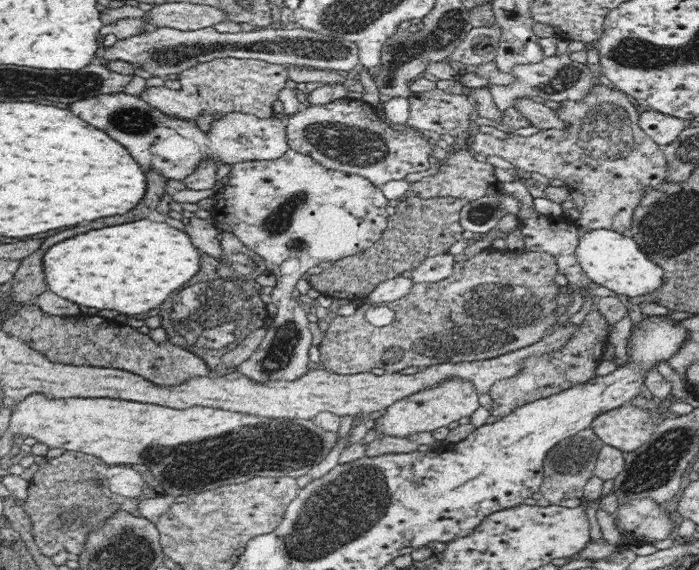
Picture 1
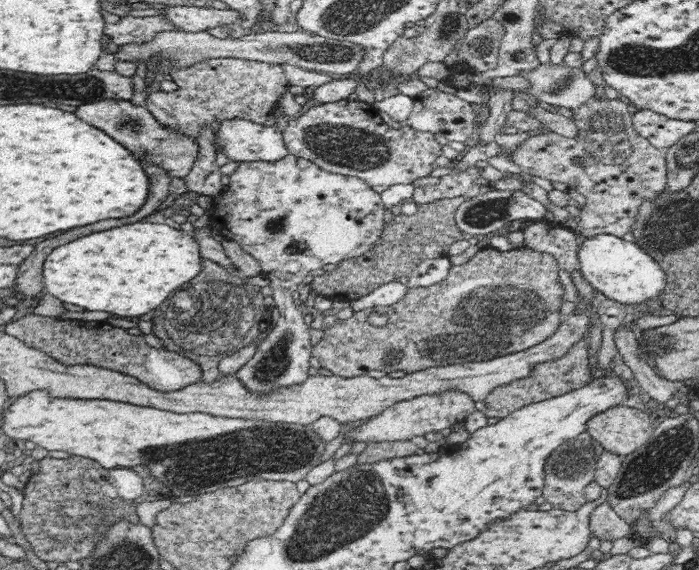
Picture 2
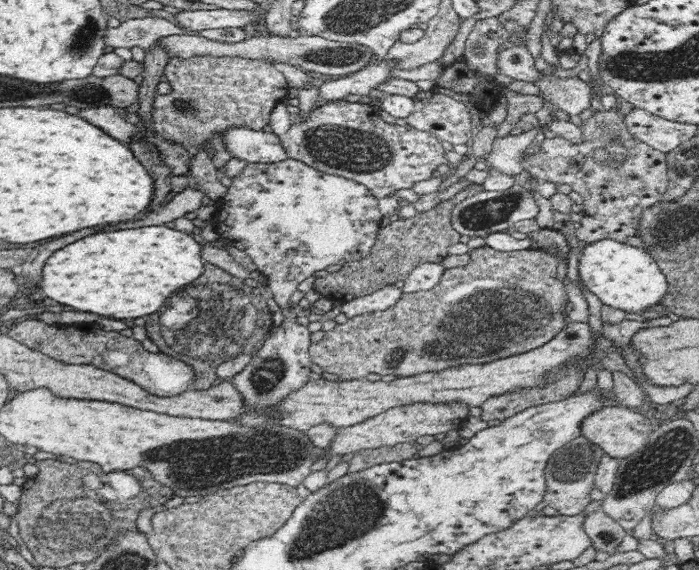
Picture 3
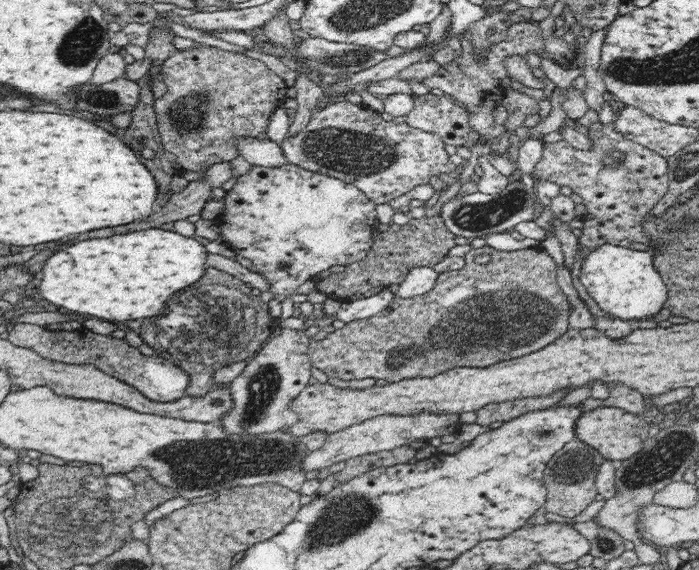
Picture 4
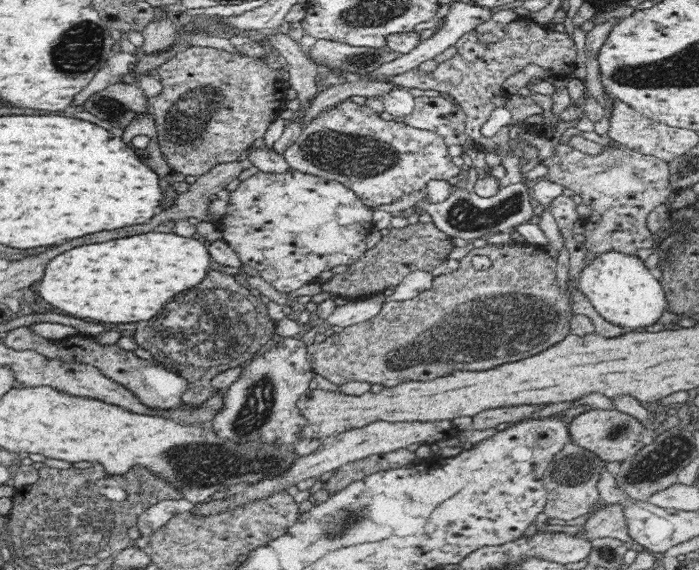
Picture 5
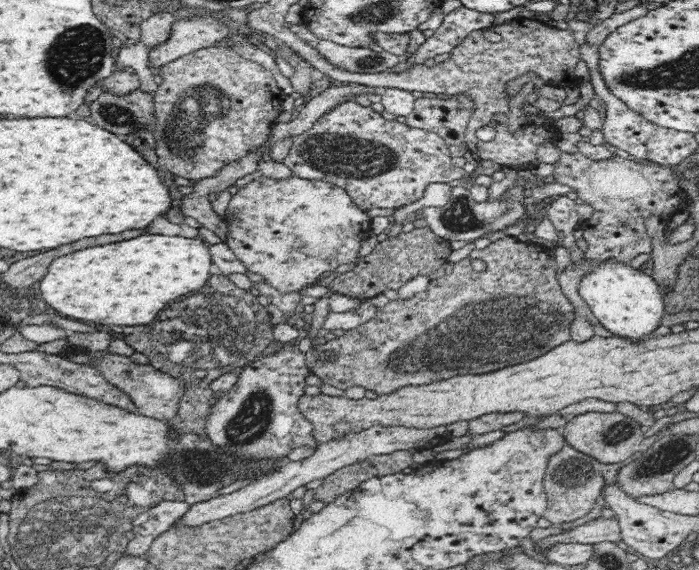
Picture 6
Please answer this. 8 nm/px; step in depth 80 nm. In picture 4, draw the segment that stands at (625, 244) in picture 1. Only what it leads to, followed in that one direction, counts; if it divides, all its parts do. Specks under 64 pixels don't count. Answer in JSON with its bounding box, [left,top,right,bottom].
[579,244,668,321]

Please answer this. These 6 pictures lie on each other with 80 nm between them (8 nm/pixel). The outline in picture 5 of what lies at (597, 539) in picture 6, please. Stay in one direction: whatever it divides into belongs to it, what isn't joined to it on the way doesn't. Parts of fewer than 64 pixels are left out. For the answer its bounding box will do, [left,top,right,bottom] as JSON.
[576,505,630,542]

